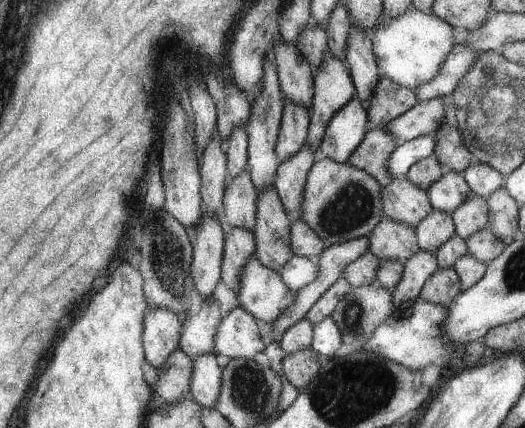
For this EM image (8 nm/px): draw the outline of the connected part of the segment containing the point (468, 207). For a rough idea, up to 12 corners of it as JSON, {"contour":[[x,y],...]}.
{"contour":[[472,193],[451,218],[465,238],[487,228],[490,208]]}

